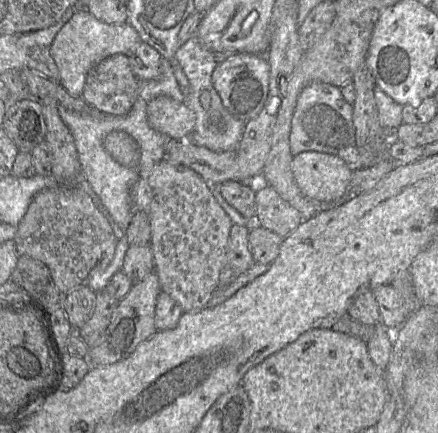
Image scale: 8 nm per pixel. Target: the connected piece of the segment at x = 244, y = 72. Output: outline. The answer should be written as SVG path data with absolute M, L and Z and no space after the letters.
M238 52L217 64L211 76L223 106L235 118L248 122L262 110L269 91L269 63L266 55Z

